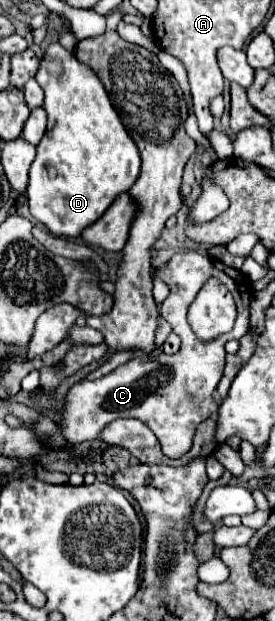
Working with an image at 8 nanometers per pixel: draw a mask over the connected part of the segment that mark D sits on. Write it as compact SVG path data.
M58 42L48 46L40 62L36 80L44 90L44 110L48 119L46 133L38 144L38 154L30 168L30 182L26 190L30 212L52 234L78 238L84 228L94 224L106 212L116 196L132 188L140 174L140 154L134 140L124 130L116 110L112 108L98 76L88 66L82 66Z

